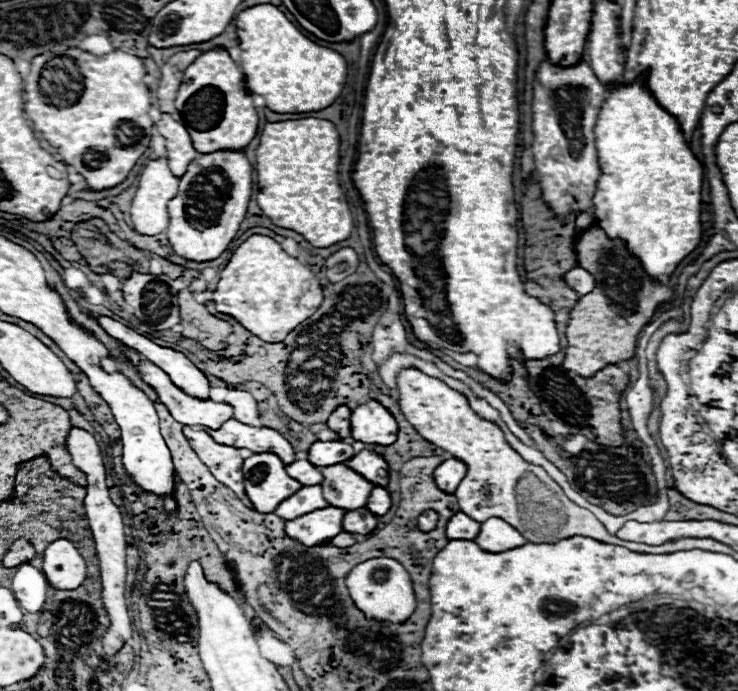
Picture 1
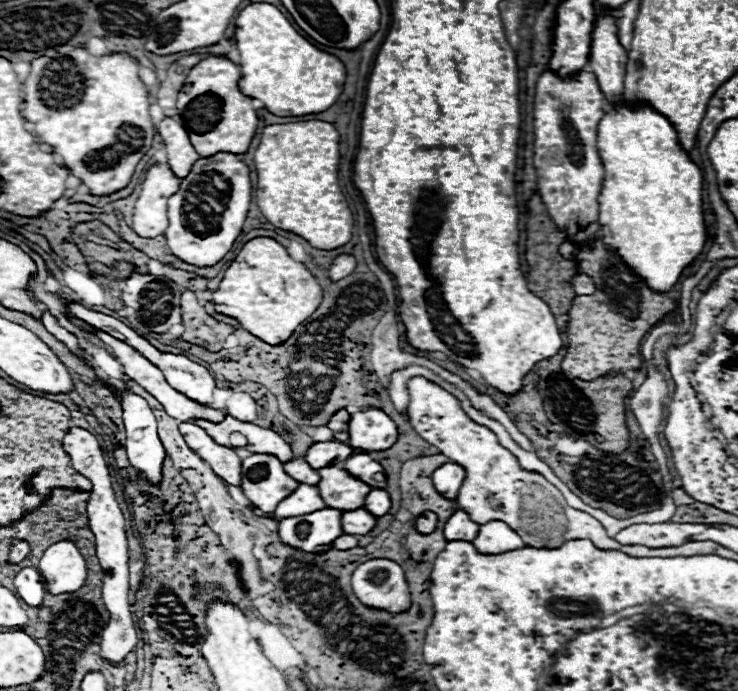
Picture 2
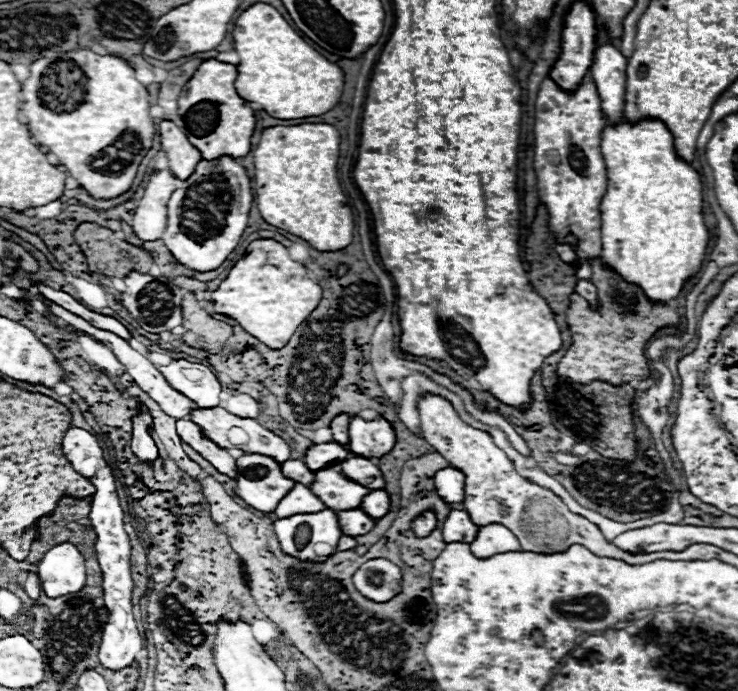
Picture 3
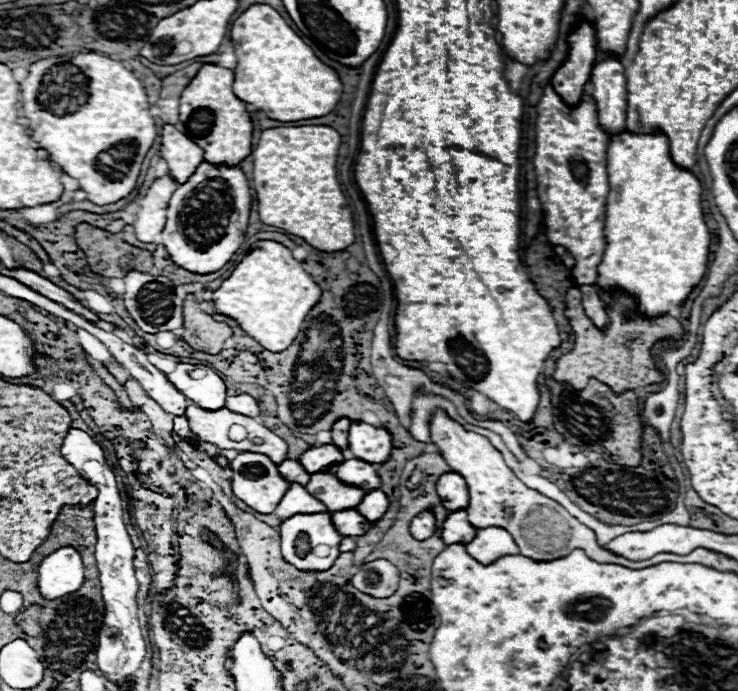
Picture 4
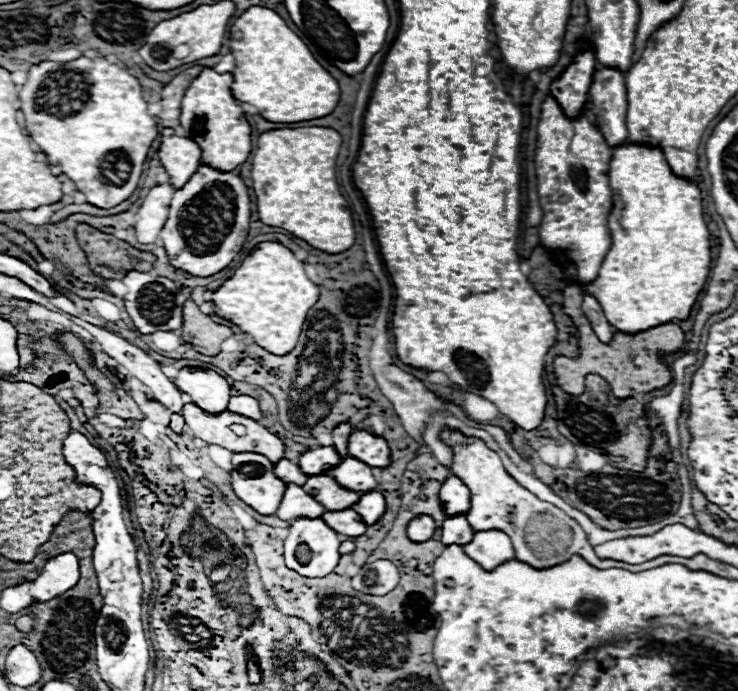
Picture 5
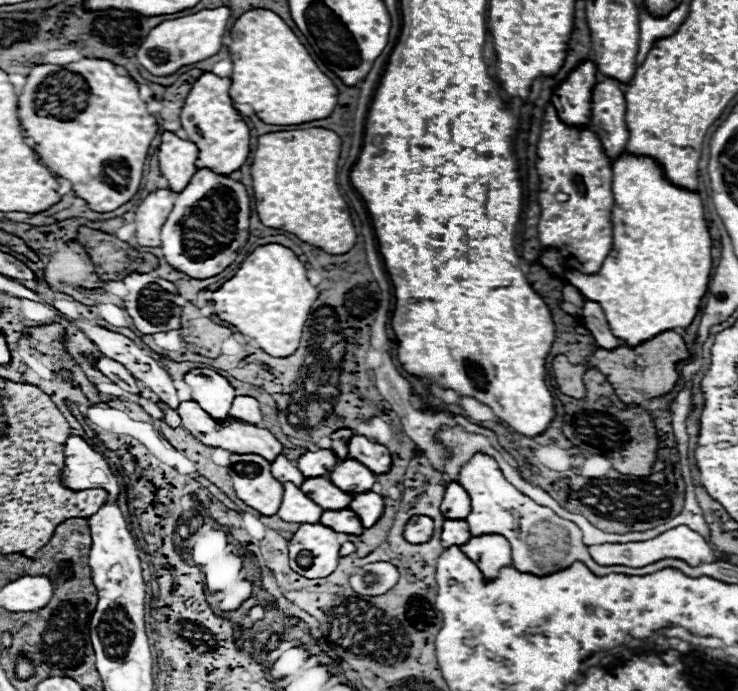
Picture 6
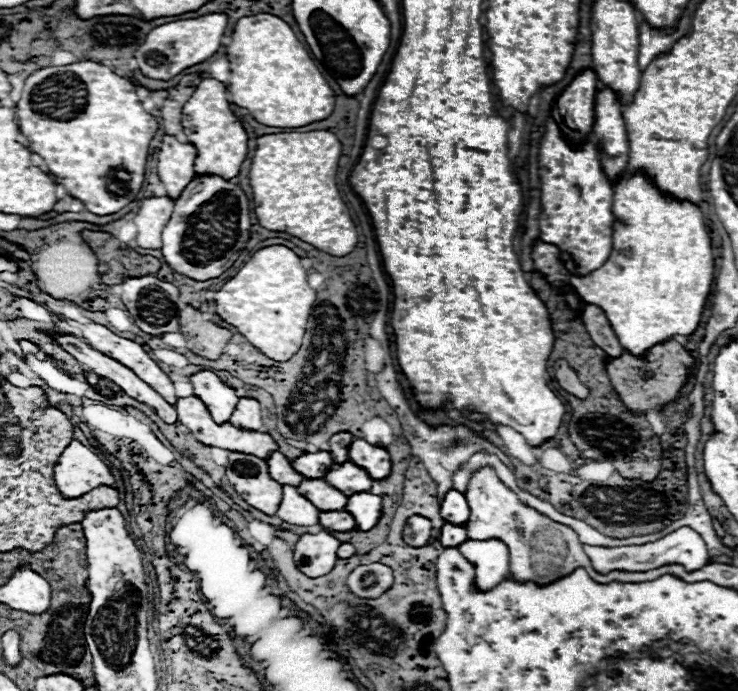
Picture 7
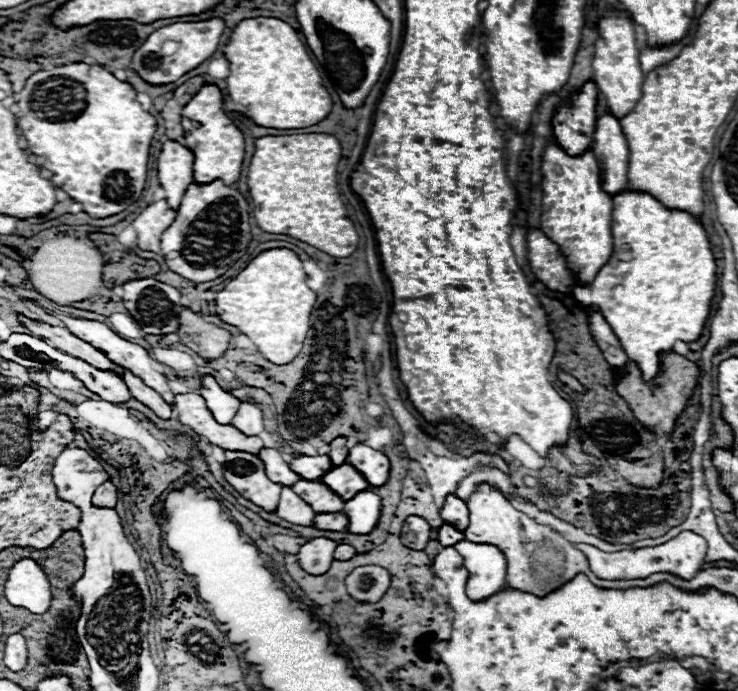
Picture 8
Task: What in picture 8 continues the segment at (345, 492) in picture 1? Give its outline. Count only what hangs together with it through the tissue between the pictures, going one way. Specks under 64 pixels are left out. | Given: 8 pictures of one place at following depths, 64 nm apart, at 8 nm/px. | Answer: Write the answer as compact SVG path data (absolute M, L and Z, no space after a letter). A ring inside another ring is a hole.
M300 480L294 484L294 492L302 496L316 512L340 512L344 508L344 500L340 496L334 496L326 484L316 480Z

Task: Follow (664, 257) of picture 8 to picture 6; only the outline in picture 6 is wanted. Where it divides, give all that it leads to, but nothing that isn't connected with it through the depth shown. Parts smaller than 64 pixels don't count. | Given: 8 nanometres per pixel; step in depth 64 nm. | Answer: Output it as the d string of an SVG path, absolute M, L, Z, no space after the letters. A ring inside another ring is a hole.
M624 152L620 160L614 162L612 194L614 208L610 220L614 244L610 254L606 256L600 272L584 276L576 270L567 271L566 280L568 284L576 286L584 298L602 304L614 336L634 346L656 336L662 330L686 328L694 320L712 274L712 240L704 222L704 210L698 192L678 188L668 182L660 164L648 156L632 156L630 152Z

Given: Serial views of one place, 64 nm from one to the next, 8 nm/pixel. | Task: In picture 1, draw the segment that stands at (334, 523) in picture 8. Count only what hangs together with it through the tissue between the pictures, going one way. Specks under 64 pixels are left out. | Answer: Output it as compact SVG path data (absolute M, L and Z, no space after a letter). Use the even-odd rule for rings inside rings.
M358 508L358 510L348 510L342 520L342 528L352 534L366 536L378 526L378 516L374 516L368 508Z

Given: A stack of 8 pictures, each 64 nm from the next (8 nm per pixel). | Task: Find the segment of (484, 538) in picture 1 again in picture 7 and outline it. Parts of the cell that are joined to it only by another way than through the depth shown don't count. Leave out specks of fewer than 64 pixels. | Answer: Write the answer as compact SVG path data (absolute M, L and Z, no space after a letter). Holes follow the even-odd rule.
M466 540L458 546L462 556L476 568L476 586L490 590L508 576L508 548L500 540Z

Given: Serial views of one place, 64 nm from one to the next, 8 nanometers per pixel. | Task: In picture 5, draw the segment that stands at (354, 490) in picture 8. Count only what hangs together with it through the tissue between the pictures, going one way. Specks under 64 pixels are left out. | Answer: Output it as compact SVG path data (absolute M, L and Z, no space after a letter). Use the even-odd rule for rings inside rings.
M350 456L344 458L338 466L334 466L330 470L330 474L344 488L354 488L354 490L360 490L360 492L368 492L368 490L374 490L378 486L378 482L372 474L372 468L368 464L362 464L360 460L350 458Z

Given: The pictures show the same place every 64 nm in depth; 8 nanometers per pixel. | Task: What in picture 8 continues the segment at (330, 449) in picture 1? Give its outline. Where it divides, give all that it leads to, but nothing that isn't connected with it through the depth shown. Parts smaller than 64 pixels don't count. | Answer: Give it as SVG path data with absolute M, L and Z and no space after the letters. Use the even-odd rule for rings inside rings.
M318 454L318 456L296 456L290 462L290 468L302 476L304 480L316 480L322 476L322 472L330 472L332 464L330 458L326 454Z

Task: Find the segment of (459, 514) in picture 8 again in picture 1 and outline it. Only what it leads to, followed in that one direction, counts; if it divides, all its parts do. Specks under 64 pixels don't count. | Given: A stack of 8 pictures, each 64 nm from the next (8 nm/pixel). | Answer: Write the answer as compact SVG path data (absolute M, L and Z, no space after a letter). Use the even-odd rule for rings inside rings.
M448 458L434 470L434 482L444 492L454 492L462 482L464 474L466 474L466 464L458 458Z

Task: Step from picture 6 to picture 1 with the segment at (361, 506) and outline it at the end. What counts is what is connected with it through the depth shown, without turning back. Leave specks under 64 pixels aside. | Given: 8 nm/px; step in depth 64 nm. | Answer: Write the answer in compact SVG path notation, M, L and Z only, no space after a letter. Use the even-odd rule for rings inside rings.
M374 488L366 502L366 508L370 508L370 512L374 512L376 516L386 514L390 510L390 492L386 488Z

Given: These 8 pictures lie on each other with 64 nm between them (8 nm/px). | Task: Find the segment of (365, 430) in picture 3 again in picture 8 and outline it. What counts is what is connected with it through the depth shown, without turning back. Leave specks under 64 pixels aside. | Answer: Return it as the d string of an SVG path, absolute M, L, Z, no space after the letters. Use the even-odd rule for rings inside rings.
M358 442L354 448L350 448L346 462L354 464L354 468L358 468L364 474L364 478L368 480L370 486L382 486L388 480L388 472L390 472L388 456L362 442Z

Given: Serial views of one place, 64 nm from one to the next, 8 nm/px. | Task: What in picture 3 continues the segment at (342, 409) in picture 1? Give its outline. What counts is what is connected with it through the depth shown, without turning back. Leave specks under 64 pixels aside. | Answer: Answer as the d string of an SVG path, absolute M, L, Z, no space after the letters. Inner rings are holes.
M340 414L340 416L336 416L336 418L330 422L332 436L334 436L334 440L340 442L340 444L348 444L348 420L350 420L350 416Z

